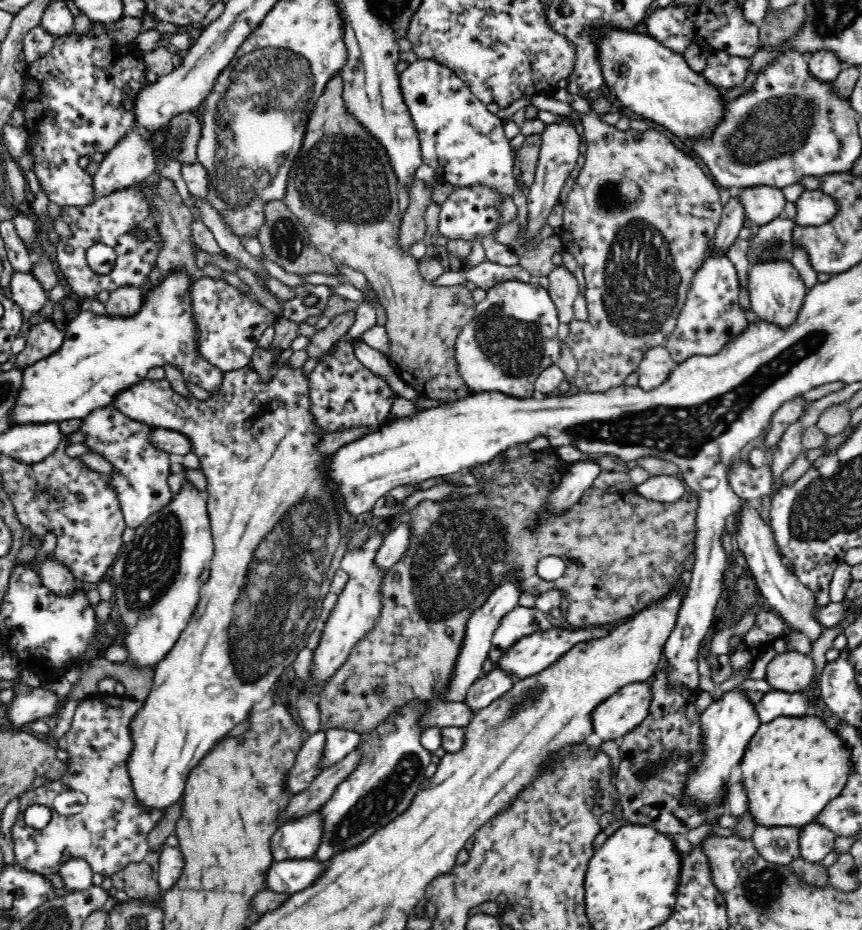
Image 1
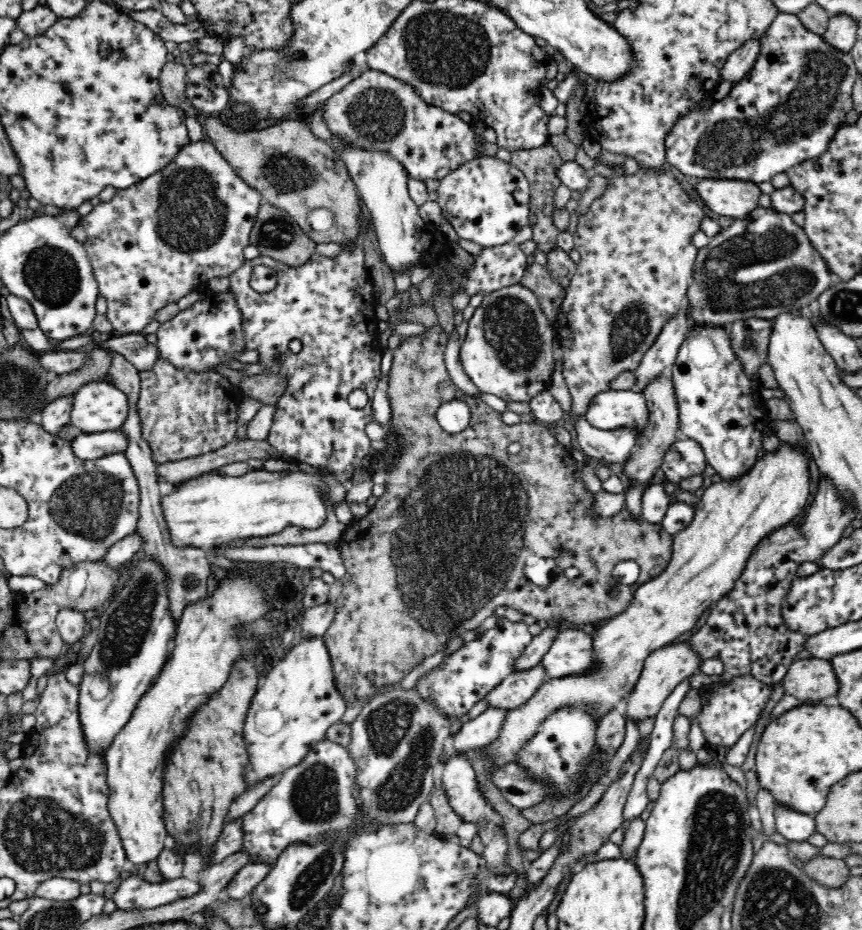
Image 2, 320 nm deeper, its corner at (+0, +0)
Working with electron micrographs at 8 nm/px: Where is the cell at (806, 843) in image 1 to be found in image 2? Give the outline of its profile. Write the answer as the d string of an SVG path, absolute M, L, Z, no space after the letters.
M774 804L774 822L777 830L784 838L792 842L806 842L808 836L814 834L814 817L785 804Z

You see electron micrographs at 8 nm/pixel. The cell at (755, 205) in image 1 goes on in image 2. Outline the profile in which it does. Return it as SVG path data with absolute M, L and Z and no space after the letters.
M704 178L694 180L693 185L696 194L700 196L706 207L716 214L728 216L733 220L743 219L758 207L758 196L761 193L757 183L733 179Z

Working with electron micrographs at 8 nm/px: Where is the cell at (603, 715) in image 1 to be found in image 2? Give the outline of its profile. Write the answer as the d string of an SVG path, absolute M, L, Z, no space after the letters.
M691 639L654 650L644 661L641 675L628 700L625 716L633 718L639 723L648 716L656 715L667 697L672 695L676 686L700 671L703 661L700 658L700 653L694 649Z

